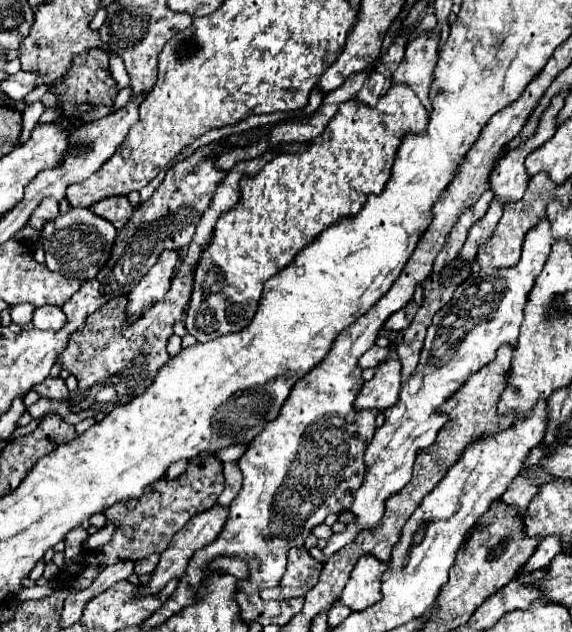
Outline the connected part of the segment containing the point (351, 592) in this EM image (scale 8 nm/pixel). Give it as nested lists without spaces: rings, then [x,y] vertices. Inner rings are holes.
[[[365,555],[357,561],[345,589],[341,595],[341,603],[347,605],[351,611],[363,611],[377,601],[381,601],[381,575],[385,571],[385,563]]]

